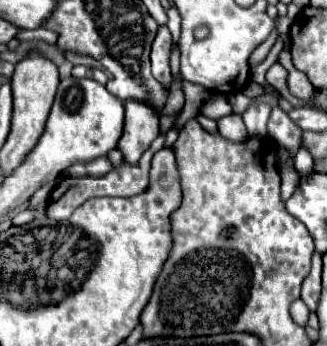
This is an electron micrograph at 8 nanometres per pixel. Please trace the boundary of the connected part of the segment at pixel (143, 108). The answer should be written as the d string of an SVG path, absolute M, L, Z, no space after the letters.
M125 103L125 131L117 145L125 163L135 165L139 161L149 143L157 137L157 127L159 119L153 107L147 107L147 103Z

